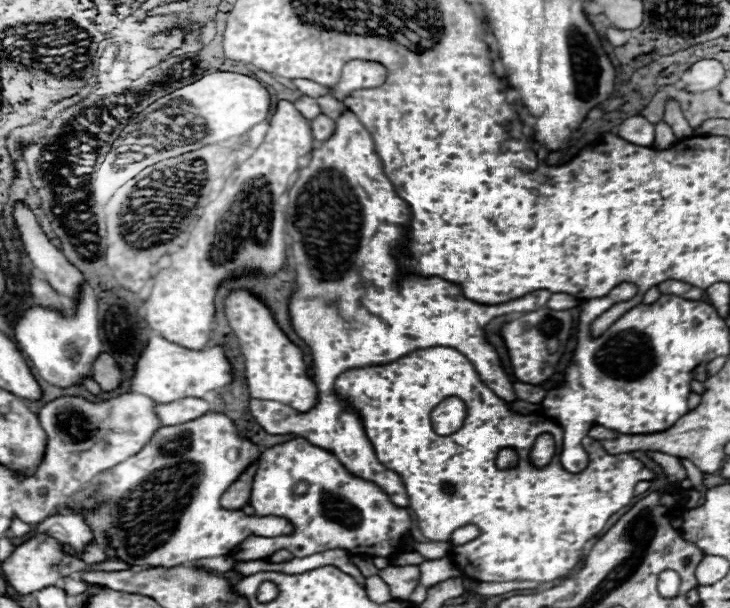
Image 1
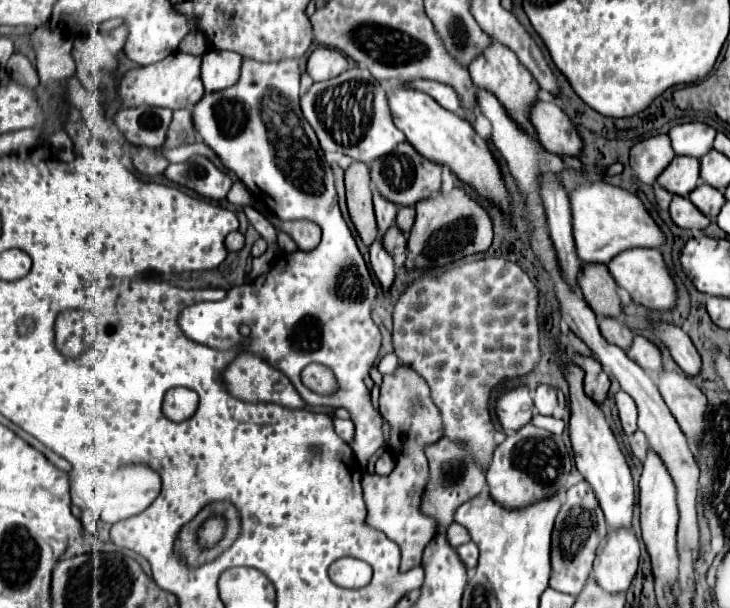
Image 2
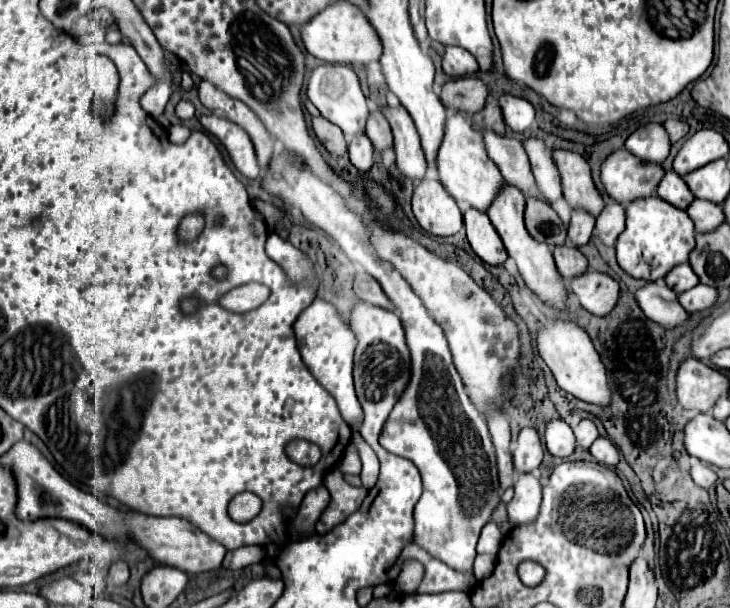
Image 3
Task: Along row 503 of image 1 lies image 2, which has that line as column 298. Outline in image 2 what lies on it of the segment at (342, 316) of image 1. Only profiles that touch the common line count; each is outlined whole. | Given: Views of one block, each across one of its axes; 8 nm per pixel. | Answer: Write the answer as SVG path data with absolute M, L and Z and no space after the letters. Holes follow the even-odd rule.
M242 352L224 372L224 382L226 388L238 396L240 400L250 400L250 402L276 402L286 408L306 408L306 402L298 394L298 390L292 386L286 374L282 374L278 368L270 366L264 358L252 354L252 352Z

